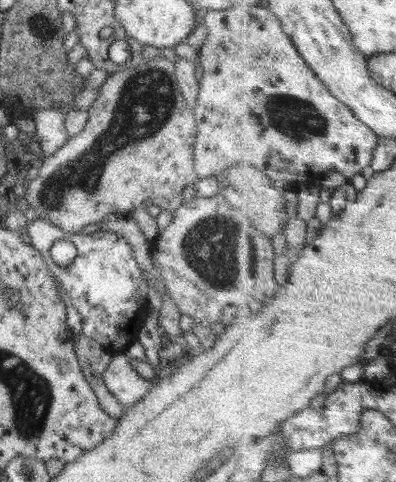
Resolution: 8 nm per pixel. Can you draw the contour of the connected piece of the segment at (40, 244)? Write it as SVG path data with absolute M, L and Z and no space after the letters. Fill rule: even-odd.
M37 218L27 223L24 237L35 249L41 252L45 264L55 274L61 289L71 297L71 305L81 314L83 336L97 341L112 354L124 353L134 342L138 341L138 332L149 313L147 301L148 284L139 263L132 255L131 246L122 236L105 230L89 231L86 235L81 232L67 233L67 231L63 231L56 225L49 223L46 219ZM59 239L71 241L77 248L77 257L75 257L75 261L71 265L57 265L57 263L53 263L53 259L49 255L49 250L53 247L53 243L59 241Z

